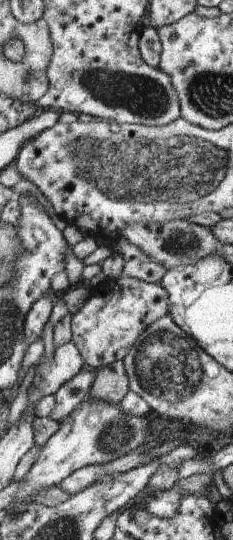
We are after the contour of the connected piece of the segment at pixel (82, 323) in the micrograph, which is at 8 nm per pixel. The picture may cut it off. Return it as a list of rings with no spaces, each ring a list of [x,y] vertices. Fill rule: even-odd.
[[[123,272],[108,289],[110,293],[102,294],[94,292],[88,303],[78,312],[72,315],[72,340],[79,345],[88,367],[98,371],[100,368],[112,365],[115,361],[124,360],[130,353],[132,346],[138,341],[139,335],[155,321],[169,314],[169,291],[162,284],[145,282],[138,278],[129,278]]]

